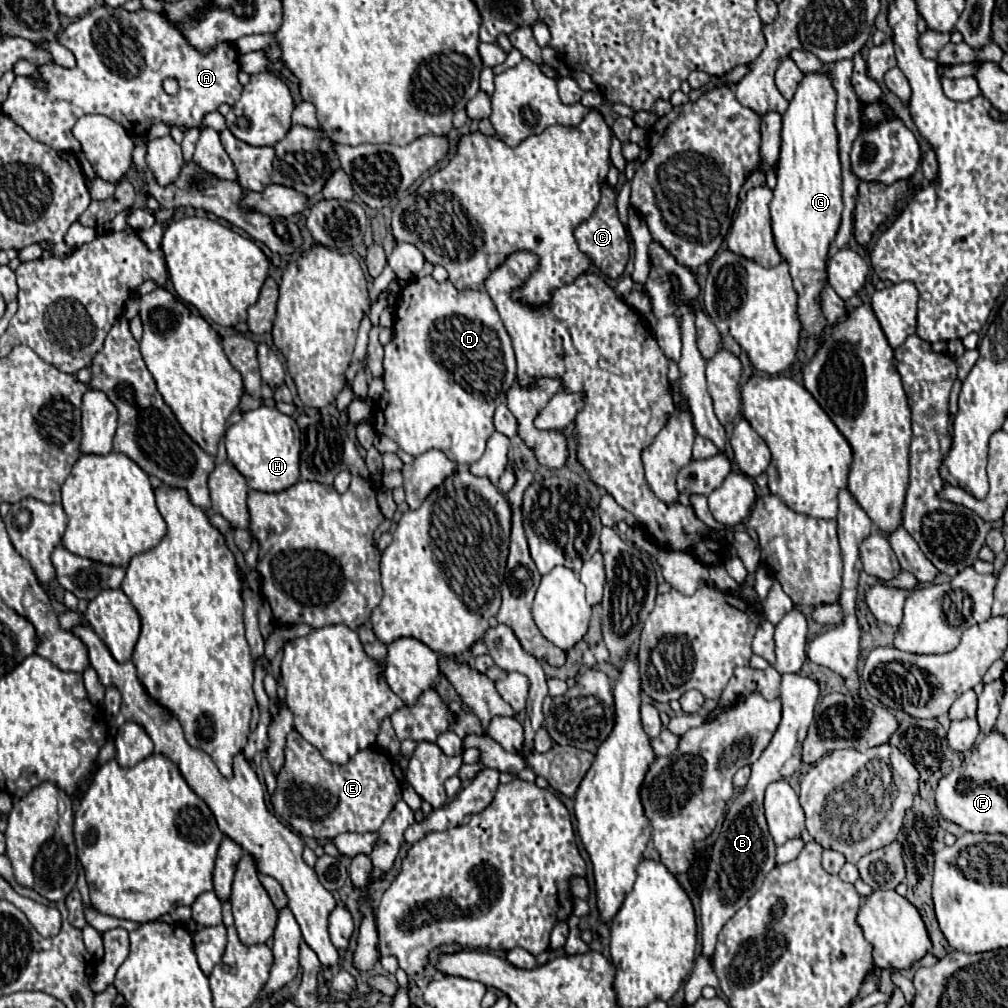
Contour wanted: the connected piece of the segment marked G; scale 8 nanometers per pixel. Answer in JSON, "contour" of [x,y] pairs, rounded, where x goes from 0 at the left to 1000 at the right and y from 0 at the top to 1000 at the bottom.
{"contour":[[[801,72],[783,108],[777,112],[775,154],[771,166],[771,184],[765,199],[765,223],[769,243],[783,261],[787,283],[793,291],[793,316],[799,332],[814,332],[820,322],[811,293],[820,281],[818,255],[834,219],[834,160],[832,134],[828,128],[830,90],[822,72]]]}

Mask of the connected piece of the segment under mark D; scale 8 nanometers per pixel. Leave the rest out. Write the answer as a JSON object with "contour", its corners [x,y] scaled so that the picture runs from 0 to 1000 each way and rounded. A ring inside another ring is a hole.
{"contour":[[[428,273],[410,277],[398,287],[390,326],[392,332],[382,342],[380,356],[384,404],[380,406],[382,422],[378,432],[390,436],[402,449],[412,453],[426,445],[436,445],[455,461],[471,459],[479,451],[483,436],[491,430],[491,404],[503,396],[503,388],[511,380],[507,334],[501,328],[485,291],[477,287],[455,289],[447,279],[436,281]]]}

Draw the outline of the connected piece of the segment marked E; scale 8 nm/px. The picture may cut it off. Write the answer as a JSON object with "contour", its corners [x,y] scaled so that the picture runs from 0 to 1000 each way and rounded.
{"contour":[[[293,723],[285,729],[283,759],[275,769],[275,785],[269,797],[275,809],[301,830],[324,834],[346,824],[374,824],[394,795],[398,795],[398,777],[390,767],[390,755],[374,741],[356,745],[344,759],[330,759]]]}

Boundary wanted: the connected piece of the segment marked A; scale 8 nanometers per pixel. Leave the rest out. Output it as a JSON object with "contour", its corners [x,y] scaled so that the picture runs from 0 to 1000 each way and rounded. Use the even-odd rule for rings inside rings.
{"contour":[[[96,7],[78,21],[72,21],[66,29],[61,31],[59,43],[64,45],[76,59],[74,68],[63,68],[59,64],[39,66],[41,76],[47,80],[47,90],[37,88],[29,76],[15,76],[9,96],[3,102],[3,112],[9,114],[17,124],[21,124],[33,138],[57,148],[57,150],[80,150],[80,144],[72,136],[72,122],[86,112],[100,112],[120,122],[128,134],[144,134],[148,124],[154,120],[164,120],[166,124],[178,124],[182,130],[197,126],[203,112],[213,110],[219,102],[231,104],[239,94],[239,82],[235,80],[237,72],[237,55],[229,43],[219,43],[205,53],[193,49],[178,31],[176,25],[162,13],[140,9],[128,13],[122,7]],[[164,78],[176,78],[178,92],[166,94],[162,88]]]}

